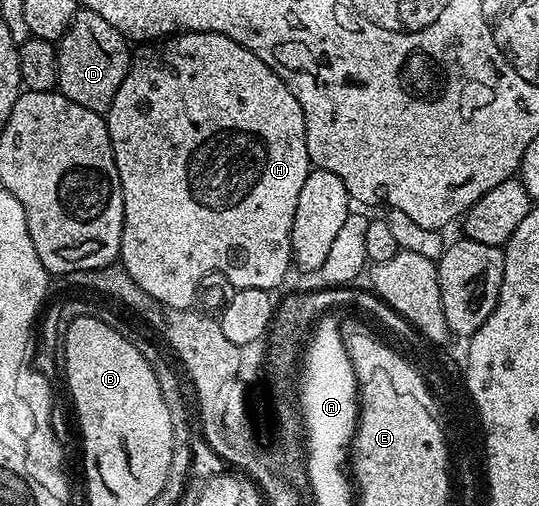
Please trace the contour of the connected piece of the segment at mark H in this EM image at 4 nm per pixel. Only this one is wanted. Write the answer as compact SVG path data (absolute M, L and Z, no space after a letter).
M181 32L175 36L169 36L163 40L157 40L151 44L144 44L139 47L140 50L131 55L128 71L122 80L122 84L118 88L118 96L114 96L114 104L108 109L106 121L108 124L108 135L110 136L110 144L114 152L114 160L118 168L118 176L120 177L120 187L124 193L124 227L122 228L122 240L120 241L120 257L125 272L134 280L134 284L138 284L138 288L142 288L142 292L146 292L155 302L161 306L170 308L178 308L179 310L187 310L196 301L196 289L202 280L202 276L206 276L210 272L222 272L222 276L226 276L230 280L230 284L236 290L245 290L246 288L258 288L259 290L275 291L275 286L280 286L284 282L284 277L288 274L288 269L293 269L292 260L292 225L294 224L294 208L298 208L298 196L302 192L302 184L306 184L306 176L310 169L308 160L308 149L306 148L306 124L302 116L302 108L298 104L298 100L294 96L294 92L290 92L290 88L286 88L283 80L272 71L266 64L262 64L262 60L258 60L258 56L254 56L254 52L250 52L246 48L242 48L242 44L238 44L234 40L230 40L221 34L211 34L210 32L194 32L193 34Z

